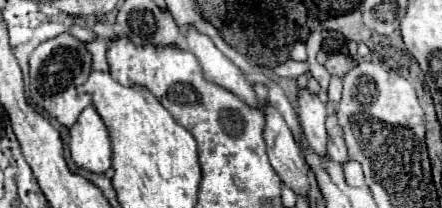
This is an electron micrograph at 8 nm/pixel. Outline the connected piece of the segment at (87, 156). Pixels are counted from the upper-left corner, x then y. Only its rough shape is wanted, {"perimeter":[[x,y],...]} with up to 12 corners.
{"perimeter":[[93,106],[69,128],[73,162],[89,172],[111,168],[107,128]]}

